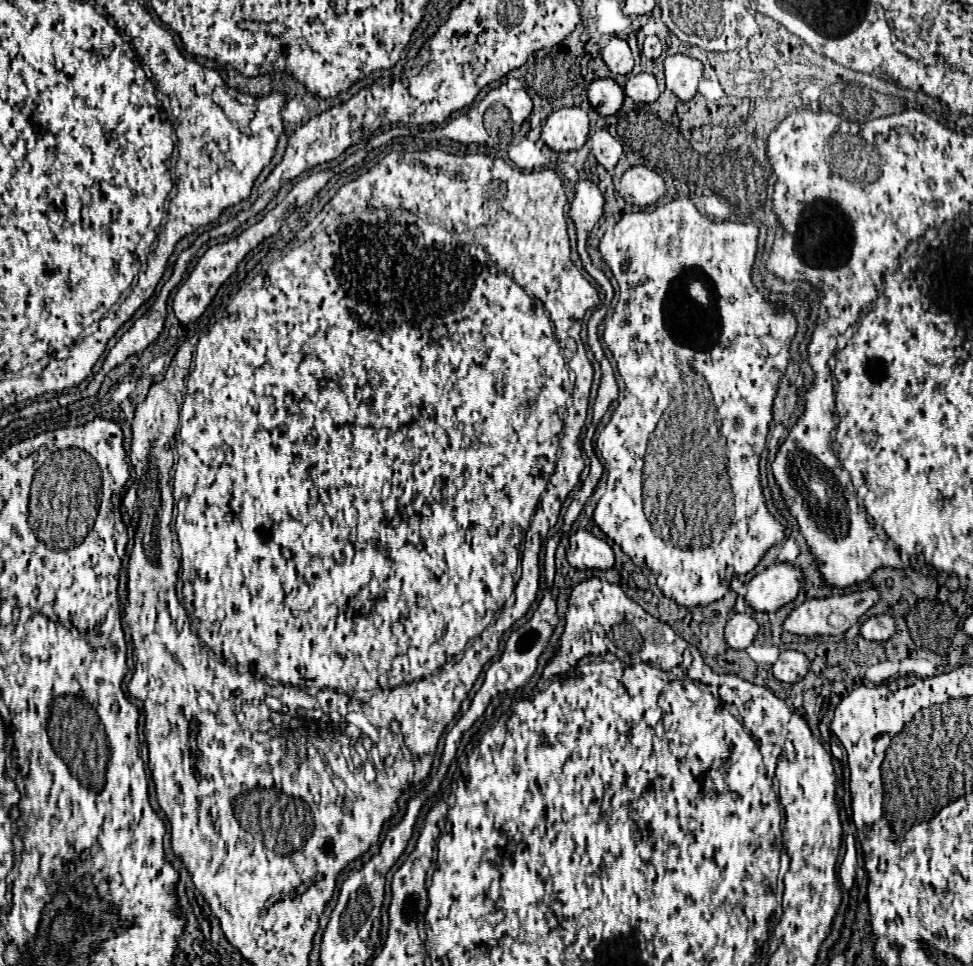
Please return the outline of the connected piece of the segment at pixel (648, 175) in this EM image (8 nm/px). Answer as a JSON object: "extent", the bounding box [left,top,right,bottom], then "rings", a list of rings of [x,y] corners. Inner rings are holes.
{"extent":[620,166,666,206],"rings":[[[632,166],[622,176],[620,196],[626,200],[626,204],[650,206],[664,194],[666,194],[664,180],[646,166]]]}

